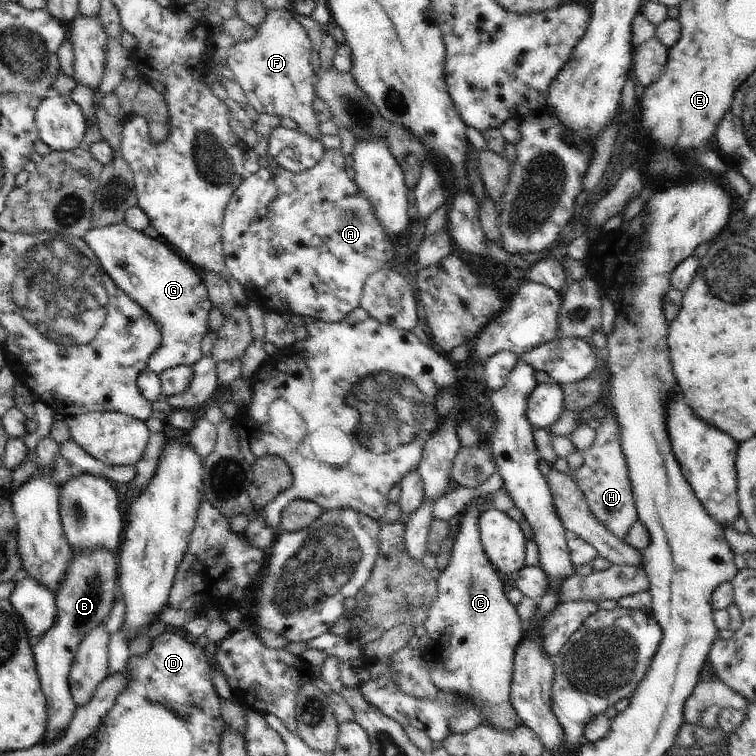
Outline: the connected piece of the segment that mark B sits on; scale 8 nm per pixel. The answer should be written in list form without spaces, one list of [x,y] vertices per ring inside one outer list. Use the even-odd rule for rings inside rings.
[[[95,549],[93,553],[78,553],[74,551],[66,578],[62,581],[61,588],[55,594],[57,615],[54,619],[54,624],[44,636],[41,636],[38,644],[32,647],[41,689],[45,694],[48,707],[48,724],[41,740],[43,745],[52,745],[53,742],[61,739],[68,730],[71,720],[74,718],[78,706],[74,702],[72,693],[70,692],[69,674],[72,663],[82,639],[95,626],[107,620],[107,616],[110,614],[116,598],[118,598],[118,567],[116,553],[113,555],[109,550]]]

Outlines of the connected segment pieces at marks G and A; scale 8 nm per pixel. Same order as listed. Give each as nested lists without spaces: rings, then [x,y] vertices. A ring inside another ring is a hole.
[[[125,222],[90,229],[83,241],[94,251],[114,284],[136,304],[139,304],[158,327],[161,334],[160,346],[150,355],[147,369],[159,375],[175,366],[194,366],[203,356],[200,343],[202,338],[208,334],[209,314],[213,307],[200,272],[168,246],[164,240],[152,238],[144,234],[144,231],[131,229]]]
[[[325,150],[318,164],[301,173],[281,170],[272,174],[261,168],[244,178],[230,197],[221,228],[224,264],[243,286],[249,301],[268,313],[290,313],[335,323],[359,304],[369,274],[395,259],[394,243],[386,238],[367,198],[346,175],[342,151]]]

